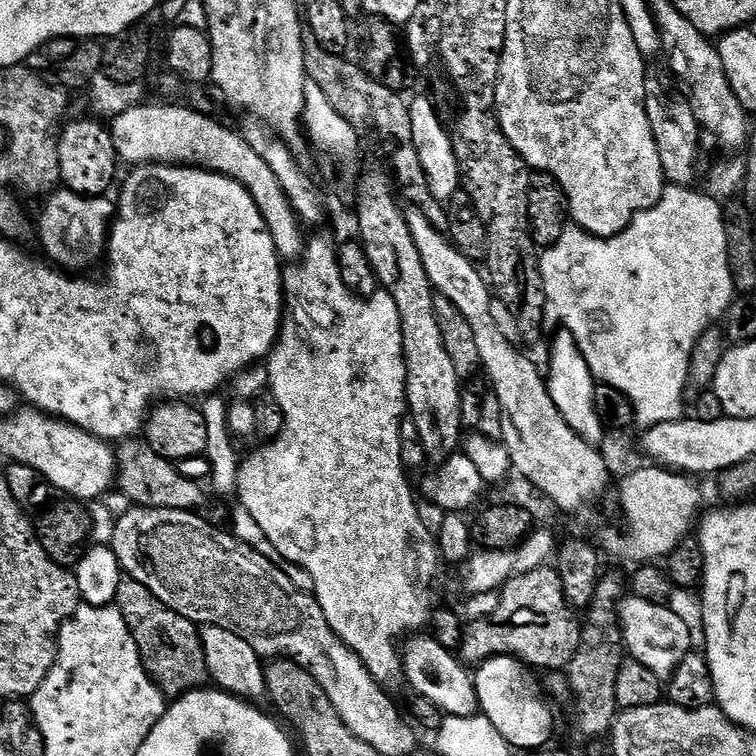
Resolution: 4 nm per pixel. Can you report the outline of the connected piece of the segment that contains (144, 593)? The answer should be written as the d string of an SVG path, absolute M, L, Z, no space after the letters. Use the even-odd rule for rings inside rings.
M135 578L121 579L114 599L117 600L115 603L120 611L130 618L144 666L148 669L148 675L160 685L161 692L179 698L184 693L197 691L209 683L203 638L197 625L163 604L141 580Z

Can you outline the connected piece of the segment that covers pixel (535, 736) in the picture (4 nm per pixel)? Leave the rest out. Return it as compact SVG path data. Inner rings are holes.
M496 656L484 661L478 672L479 689L484 691L485 701L486 698L490 701L487 706L485 703L485 715L491 719L513 749L540 750L553 743L552 731L556 728L554 714L544 698L546 694L540 678L537 678L539 675L529 665L514 656Z

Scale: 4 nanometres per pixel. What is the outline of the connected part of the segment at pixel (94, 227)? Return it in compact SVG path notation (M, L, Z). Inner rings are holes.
M56 190L44 201L46 202L40 214L40 228L44 231L44 244L49 252L47 255L53 261L61 260L56 262L61 265L69 264L64 266L72 270L84 270L80 268L87 266L88 256L100 256L103 252L105 255L110 244L110 225L118 212L118 208L115 208L108 198L82 196L71 190Z

